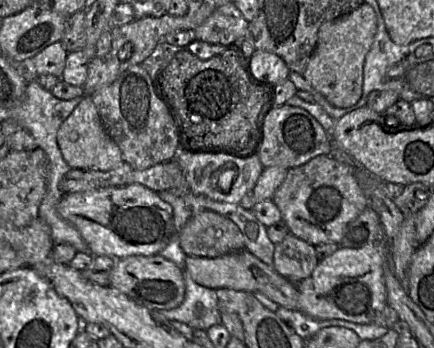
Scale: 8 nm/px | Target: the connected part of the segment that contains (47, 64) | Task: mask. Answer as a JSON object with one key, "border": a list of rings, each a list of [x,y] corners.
{"border":[[[55,42],[22,64],[35,77],[48,74],[60,78],[65,68],[67,54],[63,44]]]}

